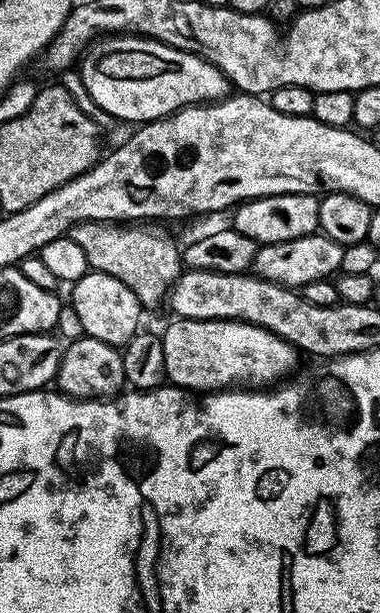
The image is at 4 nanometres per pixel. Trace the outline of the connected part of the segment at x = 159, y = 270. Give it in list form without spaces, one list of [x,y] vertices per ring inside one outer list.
[[[84,221],[73,225],[70,235],[82,251],[86,251],[89,270],[105,273],[118,283],[126,283],[145,310],[165,304],[172,285],[182,272],[182,249],[167,233],[167,228],[156,223],[109,223]]]

